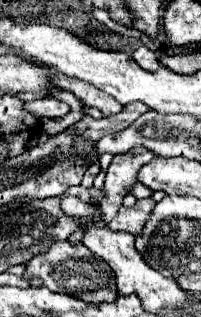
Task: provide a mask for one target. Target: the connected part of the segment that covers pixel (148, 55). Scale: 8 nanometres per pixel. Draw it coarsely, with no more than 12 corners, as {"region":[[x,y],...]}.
{"region":[[147,46],[133,52],[135,60],[147,72],[161,66],[155,52]]}

